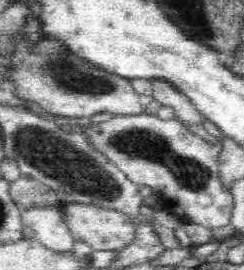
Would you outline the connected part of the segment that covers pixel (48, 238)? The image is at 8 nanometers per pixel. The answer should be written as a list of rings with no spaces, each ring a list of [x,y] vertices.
[[[62,203],[22,211],[22,226],[30,228],[35,239],[51,252],[74,254],[75,242],[64,224]]]

